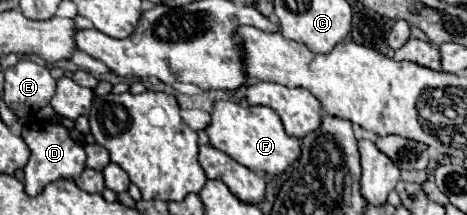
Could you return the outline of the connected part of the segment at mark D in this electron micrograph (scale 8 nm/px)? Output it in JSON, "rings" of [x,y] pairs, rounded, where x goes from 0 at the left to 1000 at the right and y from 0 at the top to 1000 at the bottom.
{"rings":[[[99,558],[51,577],[47,651],[60,670],[60,688],[69,707],[60,763],[51,772],[51,809],[56,809],[51,865],[56,865],[60,912],[81,912],[94,884],[94,865],[116,837],[128,837],[128,828],[163,837],[176,809],[176,791],[184,781],[180,679],[158,660],[133,577],[111,577]]]}

